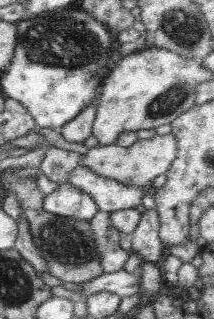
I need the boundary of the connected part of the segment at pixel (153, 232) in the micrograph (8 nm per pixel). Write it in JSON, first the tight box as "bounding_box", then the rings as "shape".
{"bounding_box":[131,209,163,265],"shape":[[[147,209],[142,213],[137,228],[132,232],[131,247],[140,253],[145,262],[161,265],[163,256],[163,242],[159,236],[159,215],[157,209]]]}

